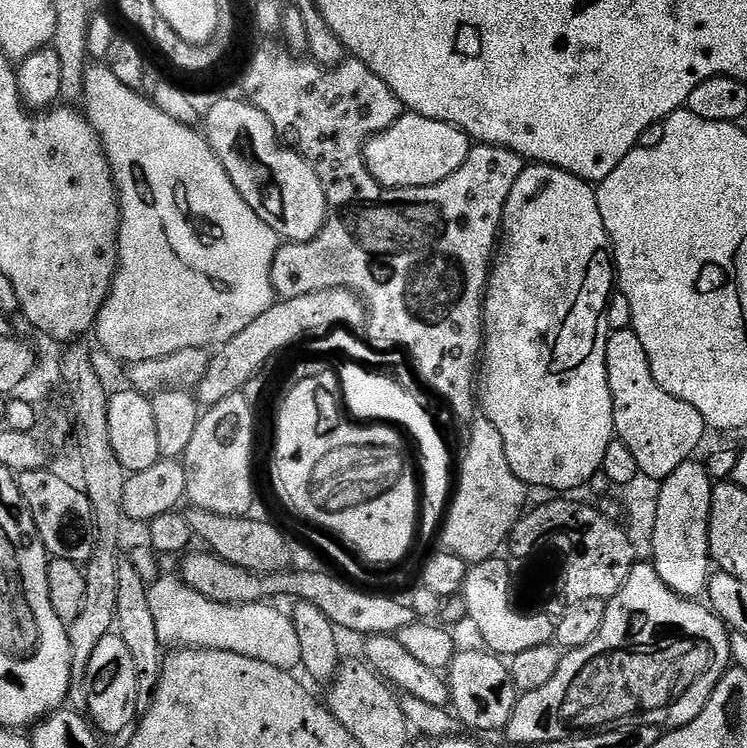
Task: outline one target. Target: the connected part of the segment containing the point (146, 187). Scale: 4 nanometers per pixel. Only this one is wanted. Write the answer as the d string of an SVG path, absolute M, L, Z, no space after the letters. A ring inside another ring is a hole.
M92 66L88 69L86 86L84 87L83 103L88 104L86 115L92 121L94 130L100 135L100 141L104 147L104 153L112 167L112 179L116 181L116 192L120 195L120 241L116 247L118 253L118 271L112 279L112 290L104 299L102 310L96 319L94 336L100 339L100 344L116 360L124 360L125 365L134 362L146 362L150 358L162 358L166 354L174 354L174 350L186 350L187 348L206 348L219 346L234 338L234 334L242 334L254 318L266 314L266 310L274 303L272 291L272 263L274 254L280 249L282 243L280 235L238 194L234 182L230 182L230 174L222 166L222 162L214 154L207 139L193 125L176 122L170 118L170 114L164 114L158 110L158 106L152 103L147 95L124 86L112 73L111 67Z

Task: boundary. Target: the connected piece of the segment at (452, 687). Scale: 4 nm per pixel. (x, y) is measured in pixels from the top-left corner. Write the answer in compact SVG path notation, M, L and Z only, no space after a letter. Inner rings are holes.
M487 650L479 651L457 651L456 657L452 659L452 665L447 668L446 679L448 681L450 708L465 729L473 728L476 732L496 732L500 728L501 731L507 729L518 699L518 693L512 681L512 670L496 653Z

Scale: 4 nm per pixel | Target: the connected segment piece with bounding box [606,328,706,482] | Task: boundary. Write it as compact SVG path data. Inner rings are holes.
M631 328L609 335L606 378L614 406L615 439L623 442L630 454L634 454L641 477L649 476L655 482L663 482L667 476L674 474L674 470L678 470L678 466L697 455L696 447L703 442L706 433L702 414L698 414L690 402L682 402L682 398L666 394L666 390L654 382L650 358L646 358L646 349Z

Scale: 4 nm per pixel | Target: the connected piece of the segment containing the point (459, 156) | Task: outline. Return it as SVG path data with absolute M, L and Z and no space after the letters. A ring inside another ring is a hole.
M408 112L377 136L370 137L368 145L364 147L364 161L370 174L387 188L434 186L450 178L450 174L454 174L454 170L466 162L473 146L473 141L461 128Z

